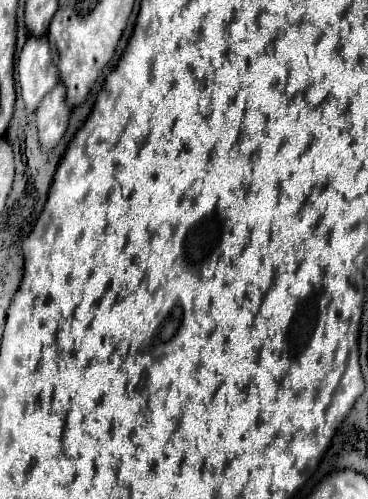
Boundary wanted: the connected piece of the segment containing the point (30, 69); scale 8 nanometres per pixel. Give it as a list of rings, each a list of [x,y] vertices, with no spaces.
[[[30,36],[18,56],[18,82],[28,112],[34,112],[42,100],[58,84],[58,68],[54,66],[46,36]]]

